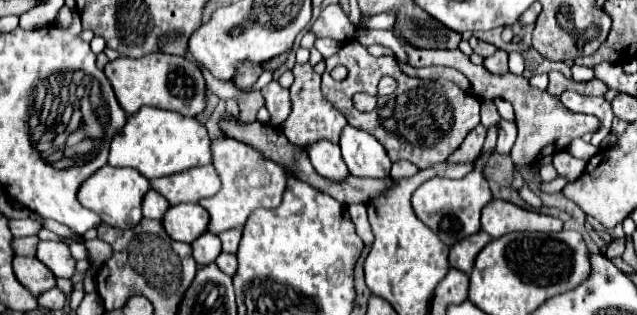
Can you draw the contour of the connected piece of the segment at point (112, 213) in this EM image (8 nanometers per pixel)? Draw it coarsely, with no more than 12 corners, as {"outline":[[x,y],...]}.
{"outline":[[104,165],[80,185],[78,201],[106,225],[142,221],[150,181]]}

